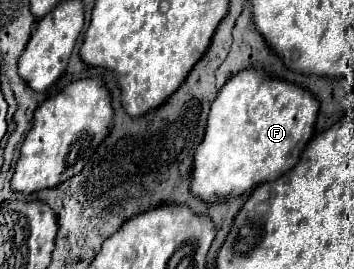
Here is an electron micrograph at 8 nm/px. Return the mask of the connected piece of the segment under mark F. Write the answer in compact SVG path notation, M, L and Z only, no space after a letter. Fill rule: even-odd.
M258 69L240 71L220 89L218 97L212 103L204 139L194 153L190 191L204 203L210 203L228 197L240 197L242 193L258 187L260 183L278 179L282 173L290 171L294 163L298 163L300 151L312 137L316 115L318 115L318 101L306 89L294 83L270 79Z

